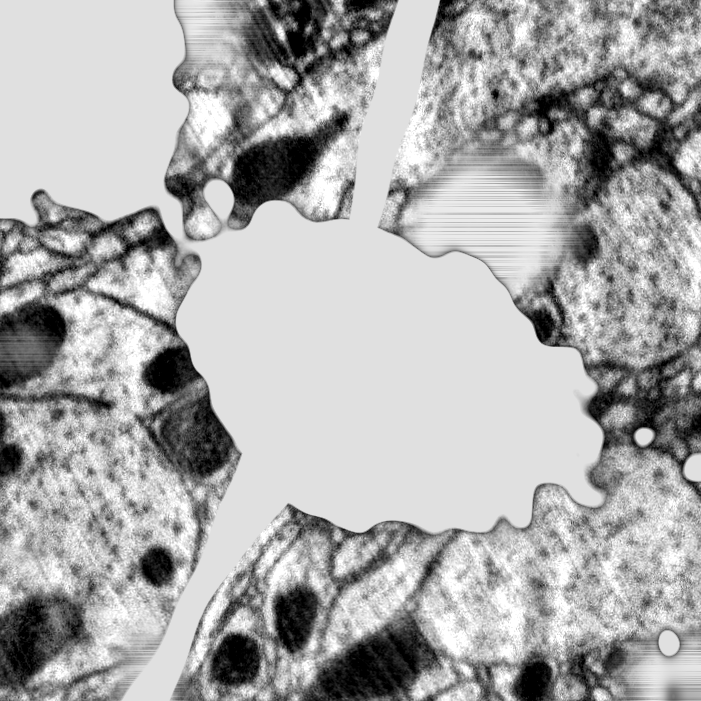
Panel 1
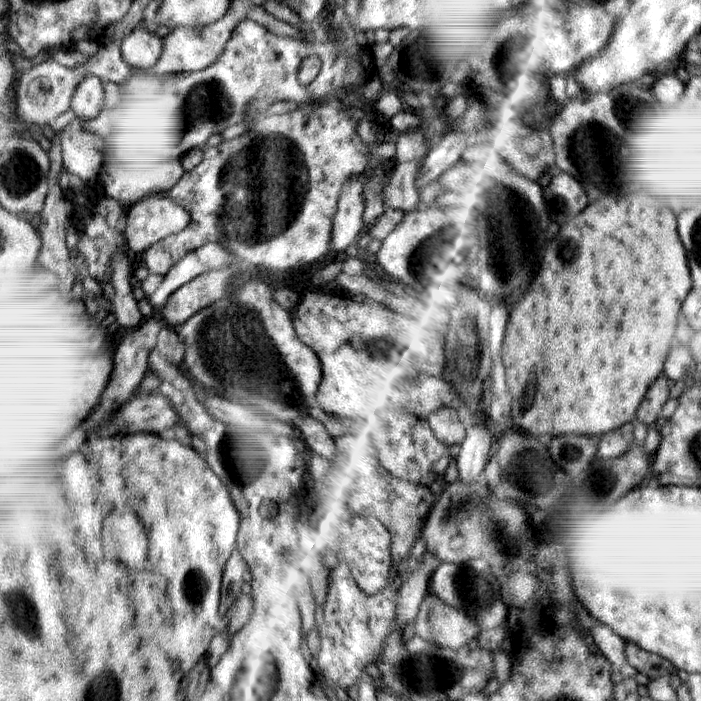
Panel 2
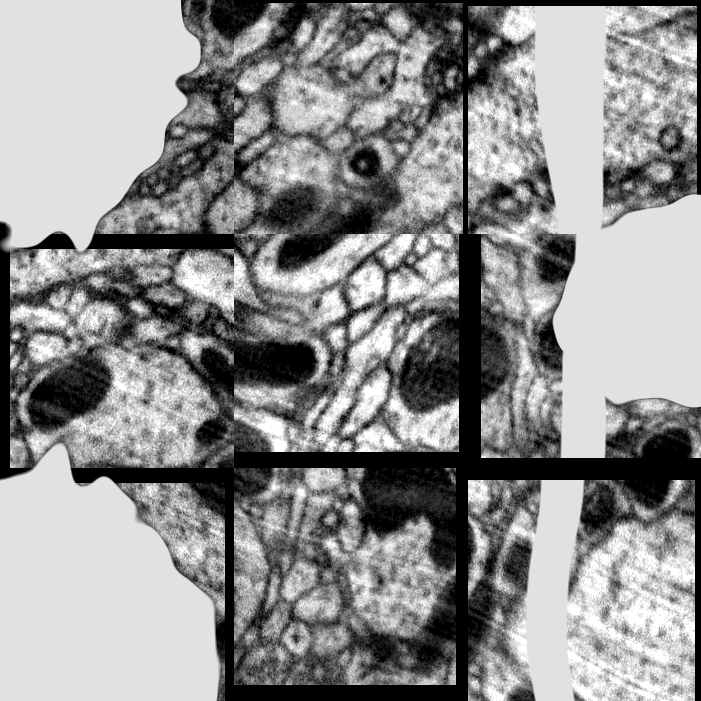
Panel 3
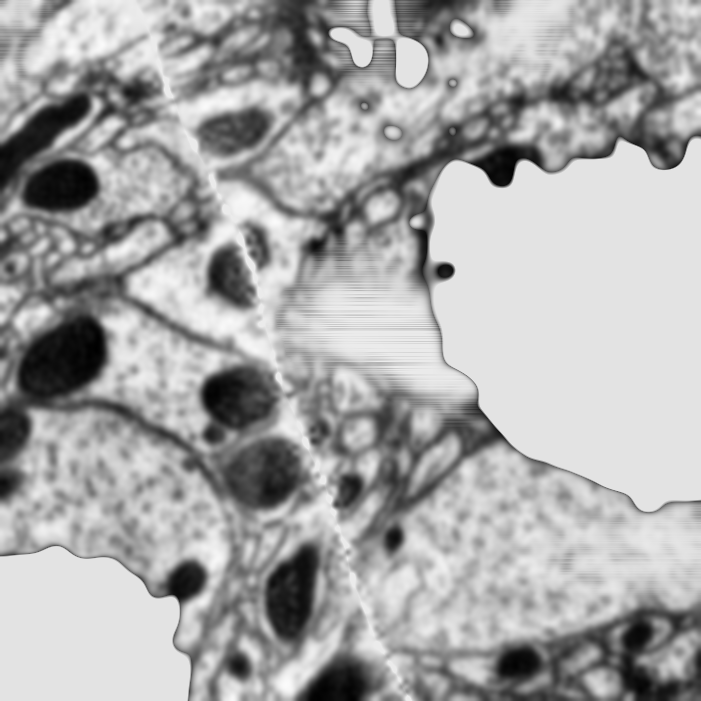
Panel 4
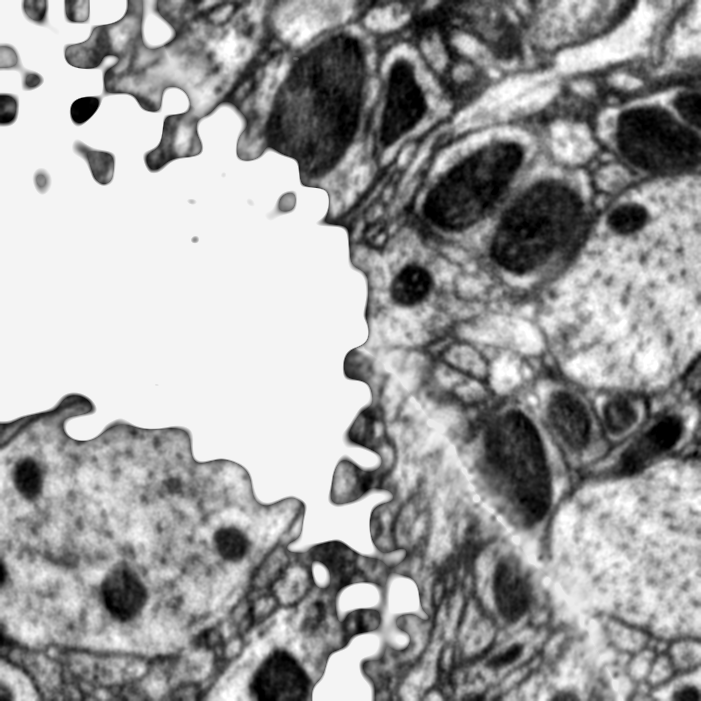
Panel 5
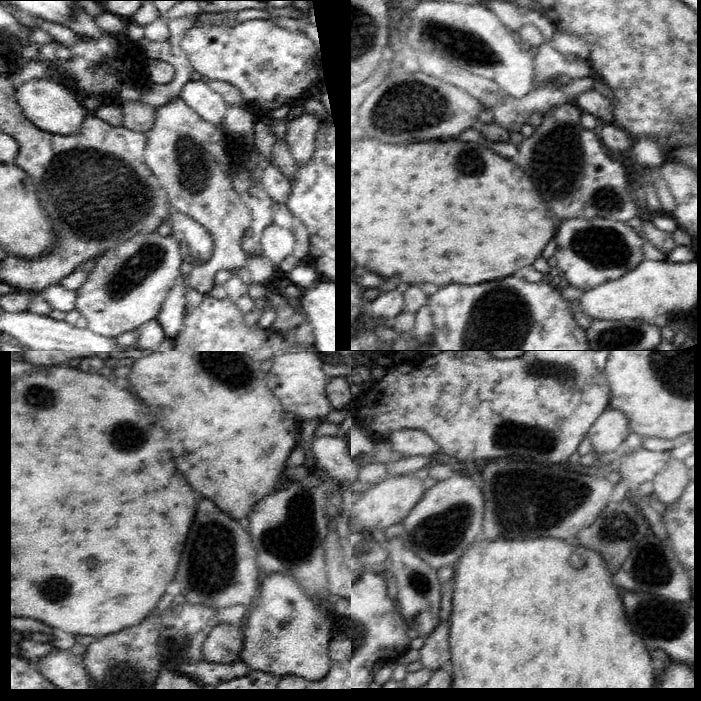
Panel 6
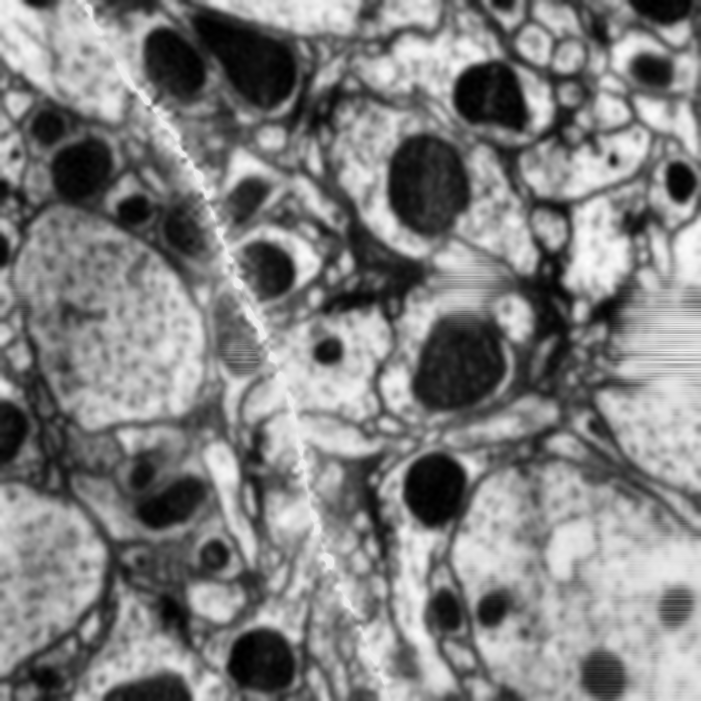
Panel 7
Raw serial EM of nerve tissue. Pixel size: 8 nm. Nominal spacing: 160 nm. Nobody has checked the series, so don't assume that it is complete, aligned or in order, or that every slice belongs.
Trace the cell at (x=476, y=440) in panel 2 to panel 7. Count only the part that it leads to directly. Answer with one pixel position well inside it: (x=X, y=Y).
(x=223, y=466)

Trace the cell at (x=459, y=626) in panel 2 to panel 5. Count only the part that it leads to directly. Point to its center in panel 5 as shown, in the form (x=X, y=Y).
(x=476, y=637)

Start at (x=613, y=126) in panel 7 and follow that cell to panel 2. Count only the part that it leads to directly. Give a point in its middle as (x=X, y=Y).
(x=89, y=99)

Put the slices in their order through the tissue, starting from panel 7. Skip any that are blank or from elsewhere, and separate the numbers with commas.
7, 2, 5, 6, 3, 1, 4

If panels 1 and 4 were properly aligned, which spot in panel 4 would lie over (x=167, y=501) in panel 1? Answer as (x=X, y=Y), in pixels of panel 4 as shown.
(x=211, y=529)

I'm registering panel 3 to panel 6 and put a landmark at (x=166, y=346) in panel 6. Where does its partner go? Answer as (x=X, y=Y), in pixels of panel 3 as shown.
(x=480, y=189)

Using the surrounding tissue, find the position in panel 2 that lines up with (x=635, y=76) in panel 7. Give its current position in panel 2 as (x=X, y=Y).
(x=73, y=66)

